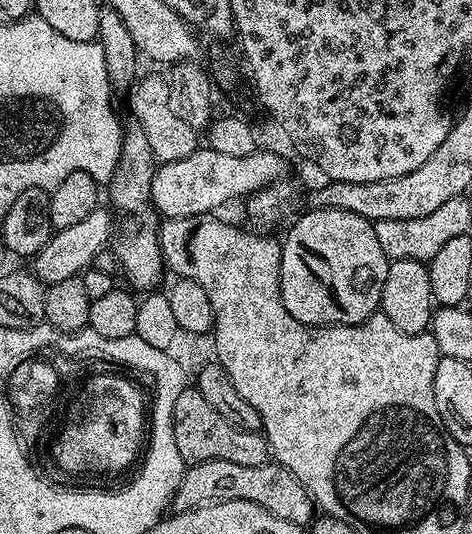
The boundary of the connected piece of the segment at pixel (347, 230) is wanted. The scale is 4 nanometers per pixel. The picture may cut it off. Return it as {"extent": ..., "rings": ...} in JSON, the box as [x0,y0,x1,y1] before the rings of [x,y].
{"extent":[281,208,389,326],"rings":[[[311,208],[308,211],[290,223],[291,231],[281,242],[281,300],[289,308],[289,316],[307,326],[361,324],[380,309],[381,288],[385,288],[389,265],[385,252],[381,252],[375,223],[348,210]]]}

